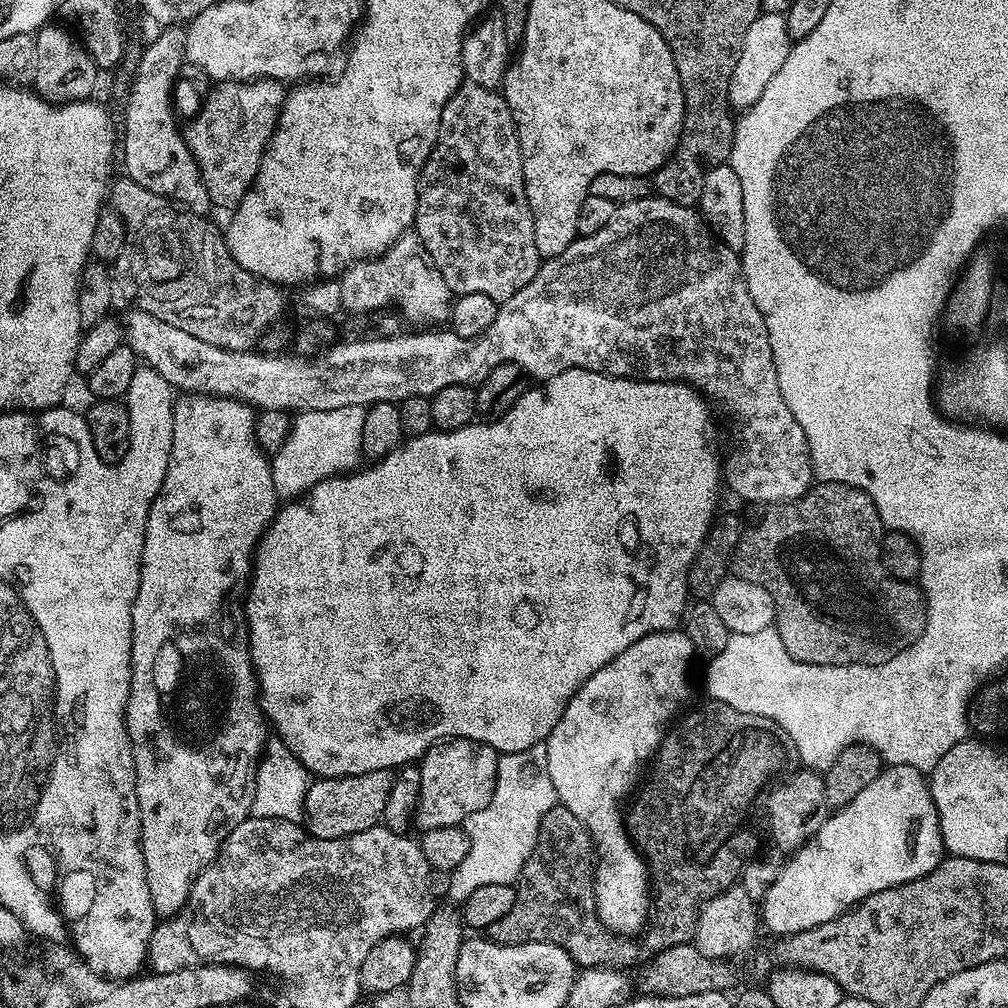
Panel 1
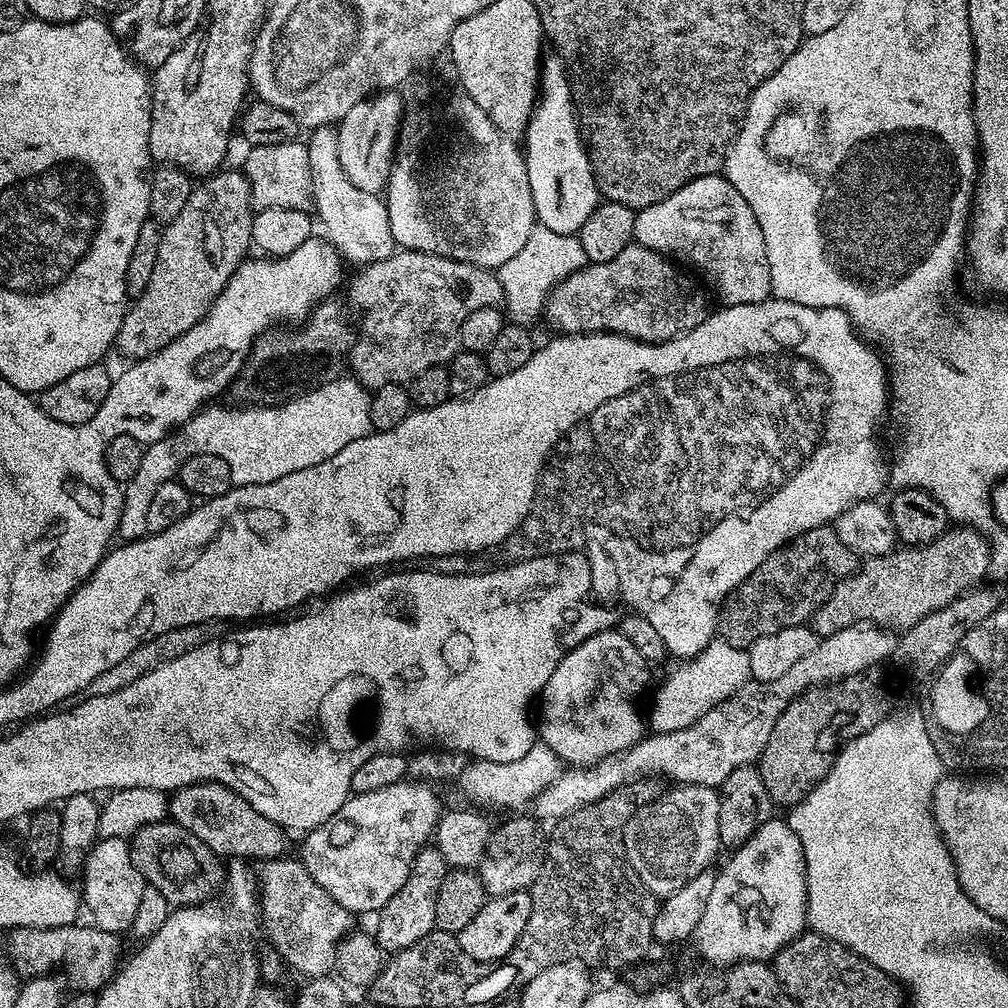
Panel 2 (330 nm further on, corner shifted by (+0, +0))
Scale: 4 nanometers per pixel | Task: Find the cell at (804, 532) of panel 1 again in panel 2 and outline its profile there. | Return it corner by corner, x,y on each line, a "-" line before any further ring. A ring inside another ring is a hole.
952,526
949,527
948,531
944,535
940,536
934,542
923,546
900,546
895,550
888,552
885,556
869,556
857,567
856,571
852,575
841,580
839,584
836,585
836,589
832,592
832,597
826,601
820,609
816,612
815,616
812,617
810,624
817,633
827,634
829,632
837,632
842,630
846,626
851,624
858,624
861,622
867,622
869,624
878,624
889,630
907,630
913,628
913,626
918,623
922,618
926,618
926,614
930,614
934,610
942,610
942,606
946,606
950,602
954,602
954,598
958,598
964,592
970,591
972,588
977,587
981,583
980,580
985,575
989,575
992,566
992,545
990,543
989,537
985,533
981,532
979,528
974,528
971,526

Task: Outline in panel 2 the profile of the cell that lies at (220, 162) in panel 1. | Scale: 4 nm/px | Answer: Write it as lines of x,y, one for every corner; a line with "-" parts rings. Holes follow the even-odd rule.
295,139
274,146
252,146
247,150
248,157
244,160
242,171
250,182
253,209
298,208
304,210
313,203
310,154
307,143

